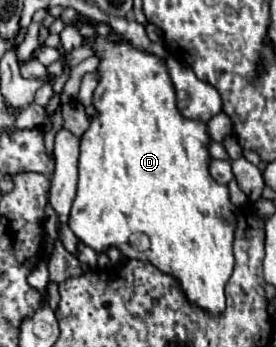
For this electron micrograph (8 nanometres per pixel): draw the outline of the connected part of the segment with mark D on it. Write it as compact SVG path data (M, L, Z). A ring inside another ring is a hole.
M93 24L95 38L85 40L99 58L97 88L93 92L95 116L91 126L81 136L79 184L77 196L69 214L69 228L85 246L95 252L105 252L109 246L119 248L127 258L149 260L159 270L179 280L191 302L203 306L211 314L225 310L225 284L233 272L233 232L235 206L229 200L229 190L217 184L209 174L209 132L207 124L189 120L177 110L175 88L169 78L165 60L131 46L127 40L109 40L113 28L109 24ZM133 232L145 232L151 240L147 252L135 252L129 246Z

